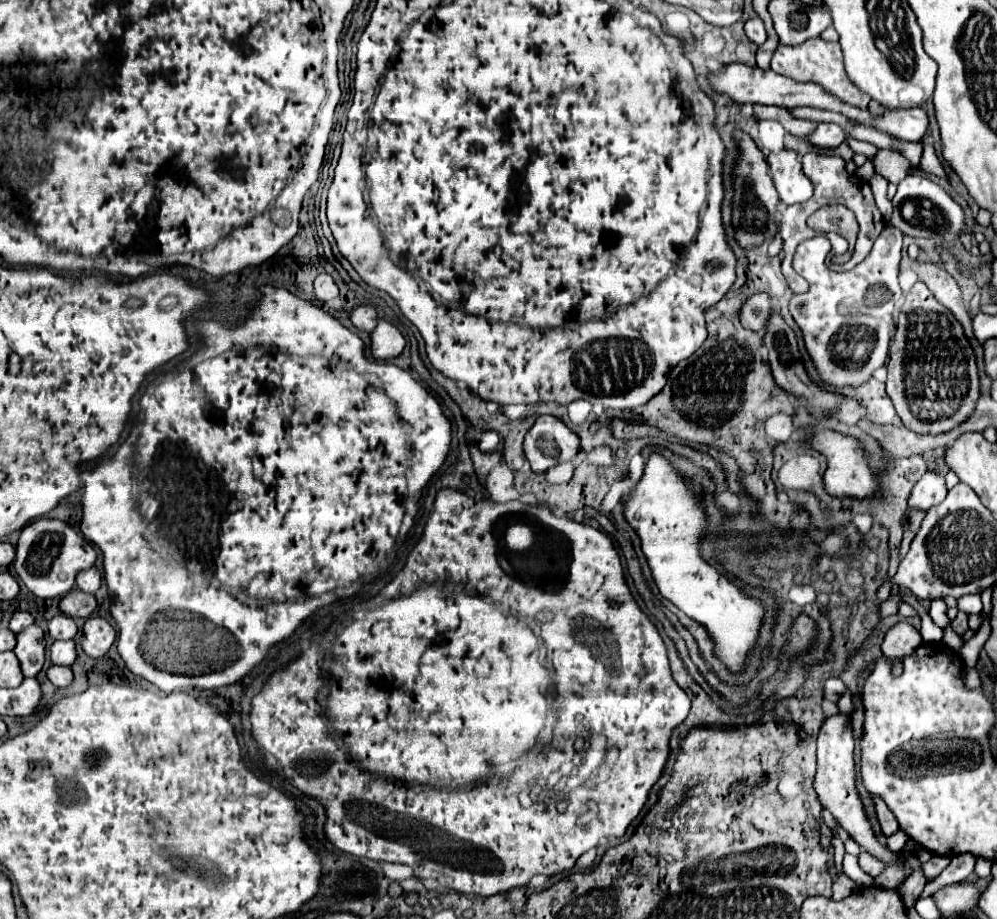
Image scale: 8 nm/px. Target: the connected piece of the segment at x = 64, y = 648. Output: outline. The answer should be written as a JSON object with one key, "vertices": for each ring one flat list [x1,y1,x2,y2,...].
{"vertices":[[55,641,51,645,53,665,73,665,75,661,75,643,73,641]]}

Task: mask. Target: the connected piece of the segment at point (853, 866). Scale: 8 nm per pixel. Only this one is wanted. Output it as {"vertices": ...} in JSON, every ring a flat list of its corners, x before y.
{"vertices":[[845,853,845,859,843,859,843,873,857,883,857,887,873,887,873,877,869,877,857,863,857,857,855,855,849,855]]}

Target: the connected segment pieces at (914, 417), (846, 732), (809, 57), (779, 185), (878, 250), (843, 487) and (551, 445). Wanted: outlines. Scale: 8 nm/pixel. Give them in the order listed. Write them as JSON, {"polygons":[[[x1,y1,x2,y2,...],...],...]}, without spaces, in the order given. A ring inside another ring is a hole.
{"polygons":[[[921,281,907,293,905,305,899,313,897,335,891,345,887,395,907,429,929,435,951,431,967,421,975,413,977,399,981,397,977,357,961,323],[915,301,921,301,917,303,917,317]],[[839,713,827,717,827,721,819,733,819,739,817,739,817,773,815,773,815,781,813,781,817,799,823,805,823,809,827,809,835,817,837,825,841,829,845,829,849,833,849,837,855,843,859,843,867,853,877,857,887,867,903,865,903,861,893,851,889,851,883,843,879,843,879,839,873,831,873,825,869,823,869,817,865,813,863,801,857,791,857,771,855,771,853,751,855,751,855,739,853,739,849,719,841,717]],[[821,37,809,39,809,43,805,43,801,47,785,47,785,45,777,47,771,57,771,69,777,71,779,75,789,75,791,79,821,83,821,87,825,87,825,91,833,91,833,95,837,95,839,99,845,99,845,103,857,103,857,107,867,107,867,103,871,99,869,95,859,91,847,77,839,43,829,43,829,41,823,41]],[[783,149,779,153,771,153,767,159,769,159,769,175,783,203,795,205,805,203,813,197,813,183,803,173,799,155,795,151]],[[891,223,885,225,881,235,875,239,871,253,855,265,851,271,831,271,825,265,825,256,829,253,831,245,823,235,817,235,813,239,807,239,795,249,793,257,793,269,809,283,809,291,803,294,794,294,790,300,789,309,793,319,803,331,803,341,813,357,817,369,823,375,825,383,843,387,843,385,861,385,865,383,871,373,881,367,887,359,889,351,889,339,895,331,895,319,893,319,893,305,901,297,901,287,897,281,899,275,899,261,901,261,901,231,895,229]],[[821,431,813,439,813,447,827,457,827,471,825,471,825,489,829,495,835,497,851,497,851,499,863,499,863,497,877,497,879,493,879,481,869,469,867,455,861,451,859,441,849,435,841,435,835,431]],[[541,415,525,435,525,457,535,473,545,473,557,461,573,461,579,437,553,415]]]}

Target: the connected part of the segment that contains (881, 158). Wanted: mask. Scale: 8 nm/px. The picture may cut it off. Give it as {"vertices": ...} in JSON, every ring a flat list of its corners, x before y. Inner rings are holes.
{"vertices":[[879,149,877,157,873,159,875,171,881,173,889,183,899,183,901,179,905,179,911,173,911,163,897,151,887,151,887,149]]}

